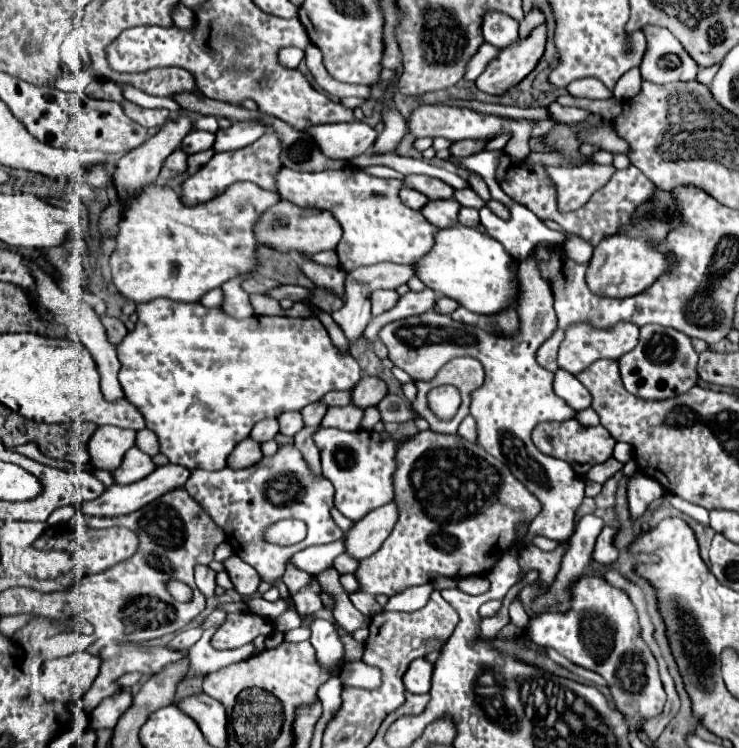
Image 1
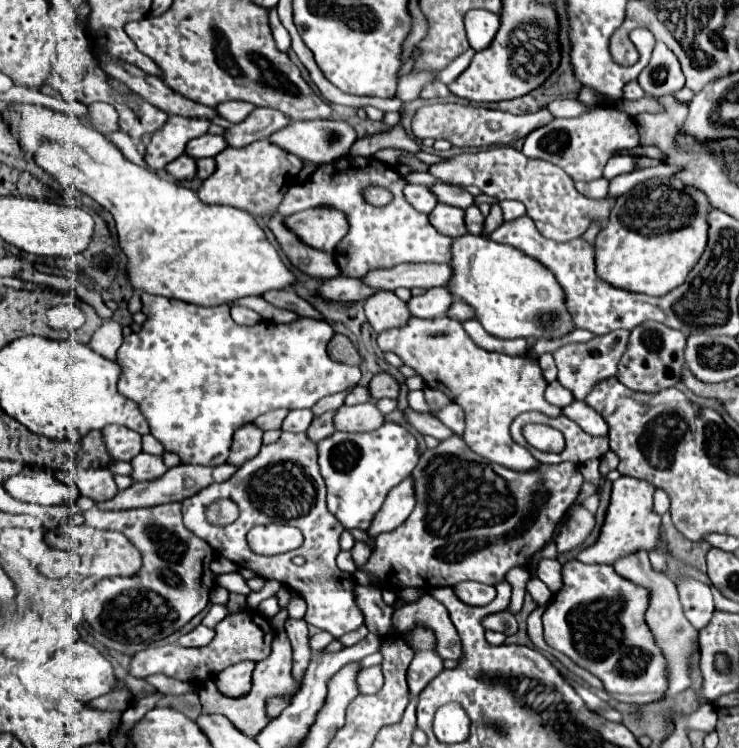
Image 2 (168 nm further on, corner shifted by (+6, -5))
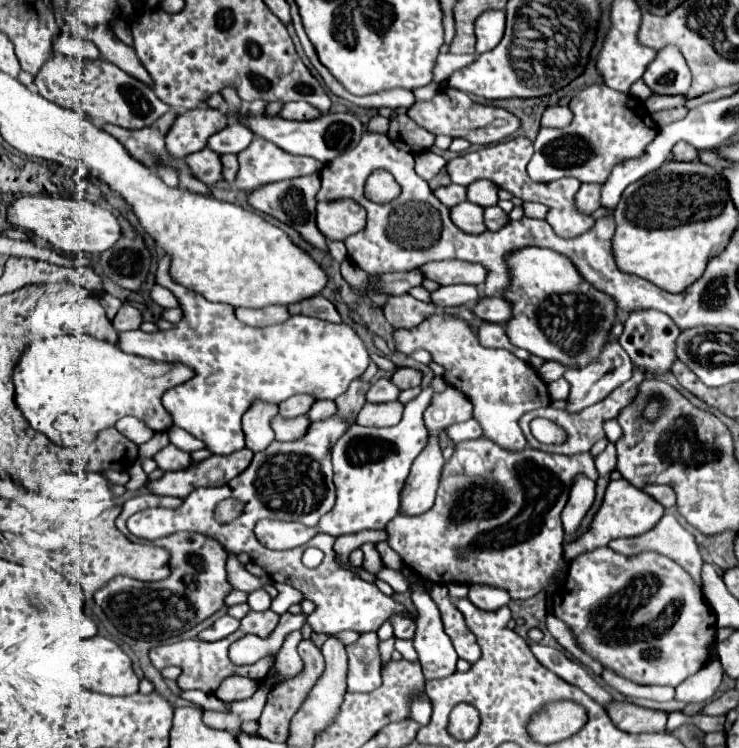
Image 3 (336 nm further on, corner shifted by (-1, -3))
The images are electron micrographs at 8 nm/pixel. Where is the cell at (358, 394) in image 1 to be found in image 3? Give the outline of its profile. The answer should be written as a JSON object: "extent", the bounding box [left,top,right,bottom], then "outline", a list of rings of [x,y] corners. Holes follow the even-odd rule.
{"extent":[390,368,422,390],"outline":[[[398,368],[392,378],[390,378],[400,390],[408,390],[408,388],[414,388],[414,386],[420,386],[420,380],[422,380],[422,374],[414,368]]]}

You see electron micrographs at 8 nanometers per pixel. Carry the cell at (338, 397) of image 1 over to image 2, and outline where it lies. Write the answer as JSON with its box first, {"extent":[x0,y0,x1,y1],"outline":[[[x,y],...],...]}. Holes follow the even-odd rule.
{"extent":[345,386,373,406],"outline":[[[357,386],[345,400],[345,404],[353,406],[353,404],[361,404],[361,402],[371,402],[373,396],[369,394],[369,388],[363,388],[363,386]]]}

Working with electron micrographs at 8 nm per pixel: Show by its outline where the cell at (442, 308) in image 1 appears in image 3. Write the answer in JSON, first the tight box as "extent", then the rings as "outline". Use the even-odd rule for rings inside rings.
{"extent":[472,296,510,324],"outline":[[[484,296],[472,306],[472,314],[476,320],[482,320],[482,322],[504,324],[510,318],[510,304],[504,298]]]}

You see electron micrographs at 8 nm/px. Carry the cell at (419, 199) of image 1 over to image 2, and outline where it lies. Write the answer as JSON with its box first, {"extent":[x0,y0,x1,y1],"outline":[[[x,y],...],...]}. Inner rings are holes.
{"extent":[405,184,439,214],"outline":[[[409,184],[409,186],[405,186],[405,194],[407,194],[407,200],[411,202],[411,206],[415,206],[415,210],[427,212],[427,214],[439,202],[437,196],[431,192],[431,188],[425,184]]]}

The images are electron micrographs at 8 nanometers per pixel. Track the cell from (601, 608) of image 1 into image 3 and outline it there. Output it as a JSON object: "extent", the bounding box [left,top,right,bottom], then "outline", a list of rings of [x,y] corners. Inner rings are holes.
{"extent":[552,548,716,688],"outline":[[[610,548],[582,554],[570,562],[566,582],[554,590],[552,600],[554,616],[568,624],[580,648],[604,668],[636,684],[662,684],[676,688],[708,662],[706,646],[714,642],[716,616],[698,594],[690,574],[662,554],[642,552],[628,558]]]}

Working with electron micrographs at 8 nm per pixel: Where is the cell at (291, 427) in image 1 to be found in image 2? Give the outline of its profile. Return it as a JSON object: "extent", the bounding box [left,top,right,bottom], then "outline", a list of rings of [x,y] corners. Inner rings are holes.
{"extent":[283,408,313,432],"outline":[[[305,408],[305,410],[291,410],[289,416],[283,422],[283,430],[305,432],[309,428],[311,420],[313,420],[313,412],[309,408]]]}

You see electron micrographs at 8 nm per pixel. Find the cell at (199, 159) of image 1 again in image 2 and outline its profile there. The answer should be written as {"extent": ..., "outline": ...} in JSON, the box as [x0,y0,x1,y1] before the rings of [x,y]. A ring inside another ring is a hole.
{"extent":[197,158,215,180],"outline":[[[203,158],[203,160],[197,162],[197,168],[199,168],[197,176],[199,176],[201,180],[205,180],[205,178],[209,178],[209,176],[213,174],[213,170],[215,170],[215,160],[213,160],[213,158]]]}

